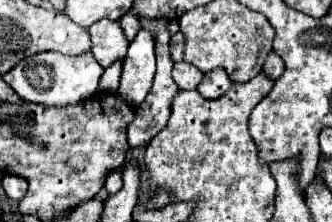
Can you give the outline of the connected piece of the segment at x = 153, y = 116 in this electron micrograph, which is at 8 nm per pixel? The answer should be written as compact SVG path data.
M140 20L142 22L142 28L150 28L156 32L156 60L158 60L158 68L156 68L156 76L154 76L154 84L146 96L146 100L142 102L140 108L136 108L136 116L132 120L132 124L128 126L128 144L130 148L136 148L136 146L144 146L148 144L168 122L170 118L170 108L172 108L172 100L174 96L180 92L180 88L176 86L176 82L172 80L172 58L170 58L170 50L168 50L168 42L170 42L170 34L166 30L166 24L168 20Z

